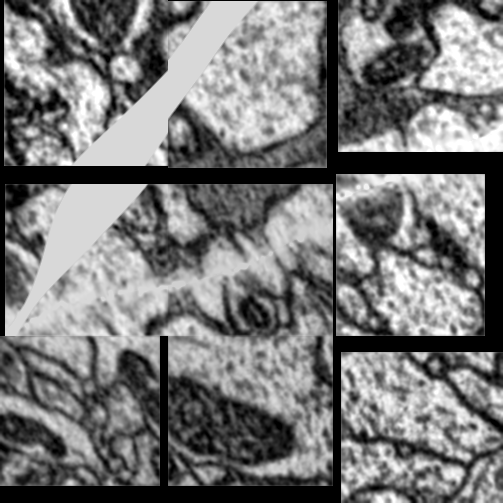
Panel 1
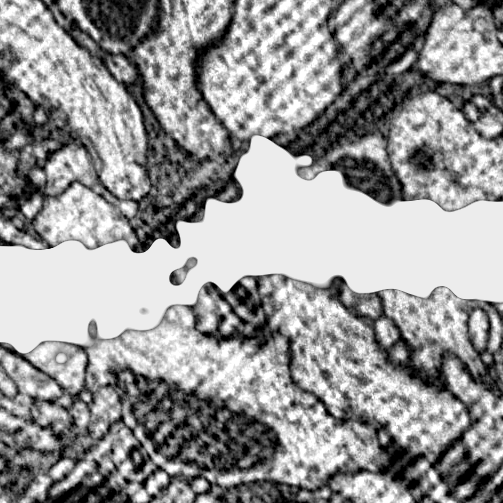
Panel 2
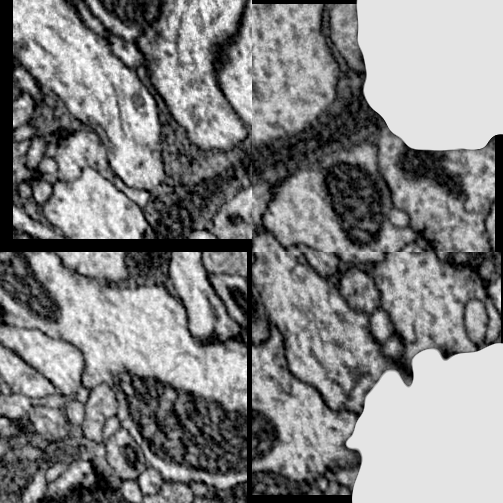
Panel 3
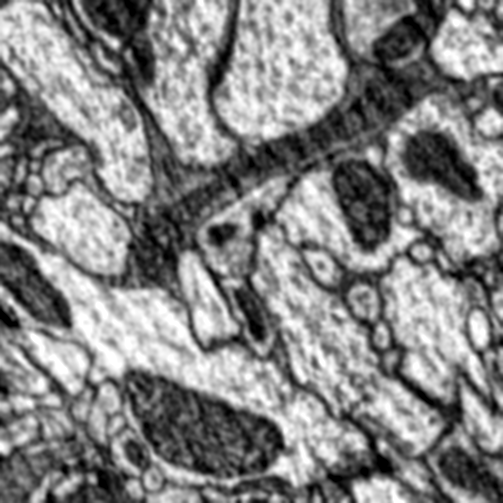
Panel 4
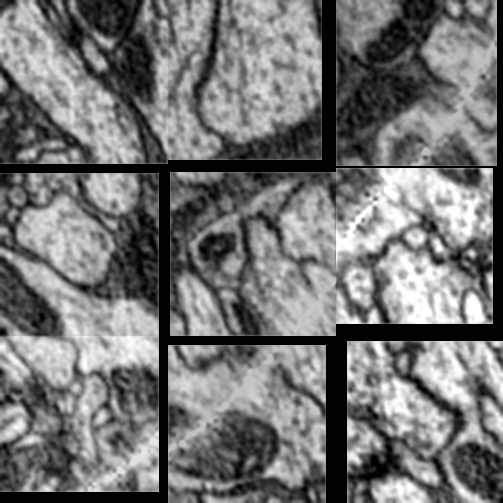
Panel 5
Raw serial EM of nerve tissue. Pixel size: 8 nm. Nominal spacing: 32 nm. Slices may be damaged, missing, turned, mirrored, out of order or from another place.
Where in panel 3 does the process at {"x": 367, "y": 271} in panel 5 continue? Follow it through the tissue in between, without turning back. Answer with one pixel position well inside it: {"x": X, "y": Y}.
{"x": 357, "y": 288}

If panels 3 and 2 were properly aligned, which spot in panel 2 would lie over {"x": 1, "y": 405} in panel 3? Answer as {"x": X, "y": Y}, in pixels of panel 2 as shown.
{"x": 6, "y": 405}

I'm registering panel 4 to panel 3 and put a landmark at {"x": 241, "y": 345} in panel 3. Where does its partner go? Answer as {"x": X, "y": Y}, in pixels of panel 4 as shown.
{"x": 246, "y": 345}

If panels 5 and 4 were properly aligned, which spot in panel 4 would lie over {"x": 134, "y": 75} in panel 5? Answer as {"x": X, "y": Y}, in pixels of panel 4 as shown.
{"x": 139, "y": 73}

